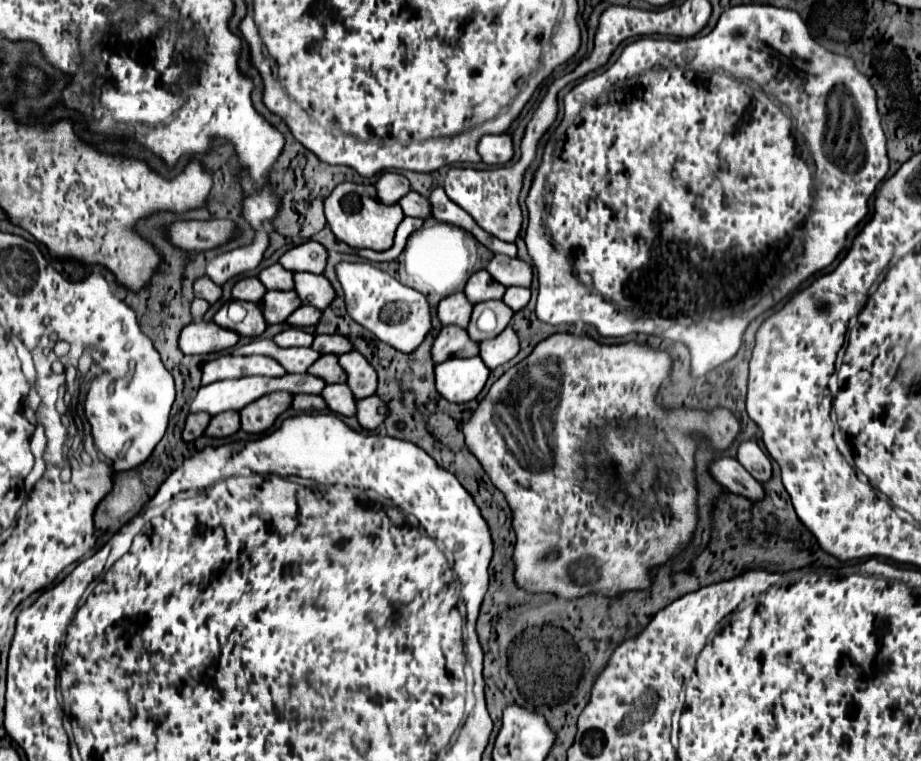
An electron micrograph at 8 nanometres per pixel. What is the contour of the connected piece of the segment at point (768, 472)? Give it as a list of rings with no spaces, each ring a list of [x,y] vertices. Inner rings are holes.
[[[742,442],[738,448],[738,462],[758,480],[768,482],[772,478],[772,464],[770,458],[760,450],[756,442]]]

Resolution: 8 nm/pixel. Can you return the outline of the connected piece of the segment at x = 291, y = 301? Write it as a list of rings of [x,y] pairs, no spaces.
[[[268,290],[266,296],[260,302],[260,308],[264,312],[264,318],[268,324],[282,324],[286,318],[302,306],[302,300],[296,296],[294,290],[280,292],[280,290]]]

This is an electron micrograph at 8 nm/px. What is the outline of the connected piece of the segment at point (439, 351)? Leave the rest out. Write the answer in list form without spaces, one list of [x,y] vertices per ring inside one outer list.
[[[446,326],[440,330],[434,346],[432,346],[432,358],[436,364],[448,360],[448,358],[472,358],[478,356],[480,344],[470,340],[468,332],[456,326]]]

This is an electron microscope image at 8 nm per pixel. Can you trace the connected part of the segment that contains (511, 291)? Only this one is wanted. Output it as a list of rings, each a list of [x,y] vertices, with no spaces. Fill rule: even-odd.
[[[512,286],[506,290],[504,294],[504,302],[514,310],[522,310],[528,302],[530,302],[530,290],[528,288],[518,288],[518,286]]]

